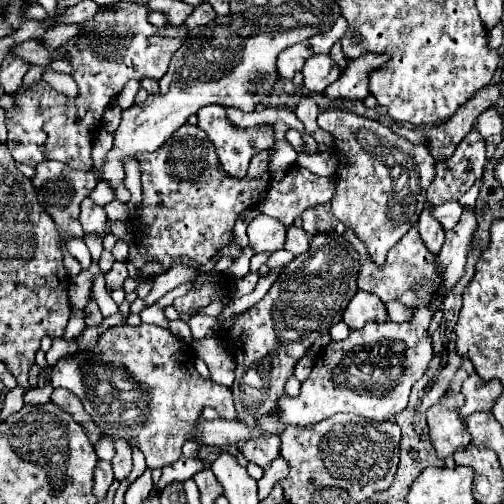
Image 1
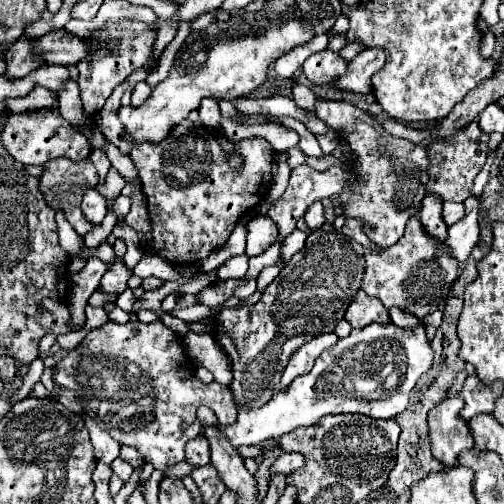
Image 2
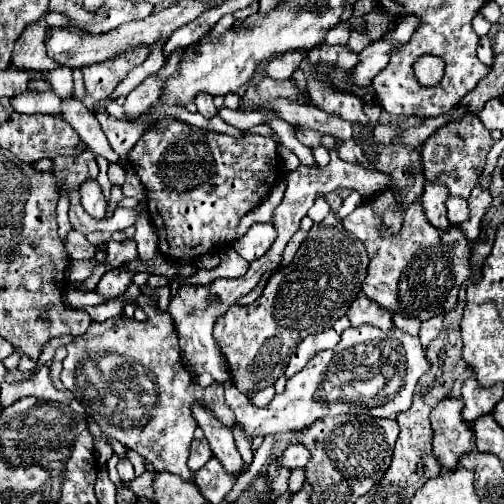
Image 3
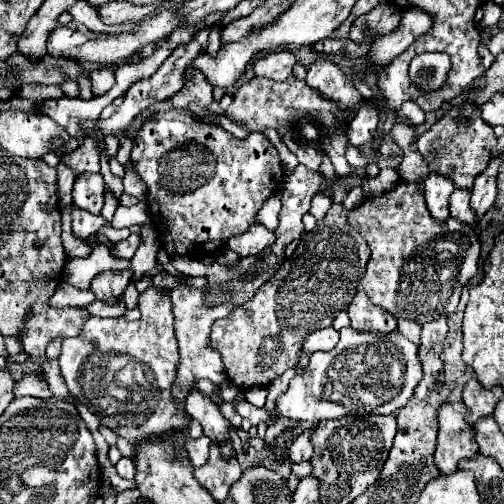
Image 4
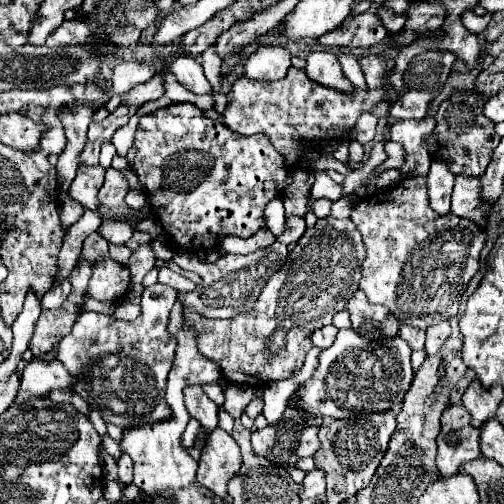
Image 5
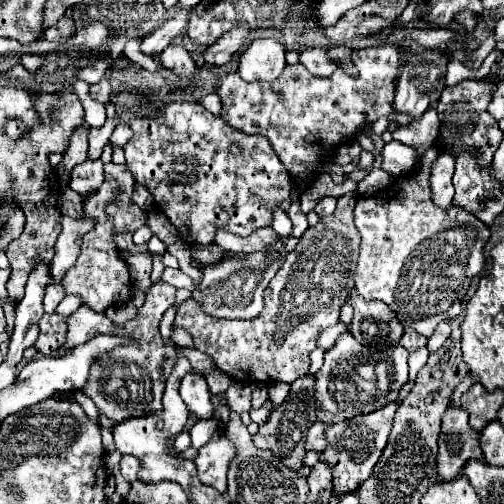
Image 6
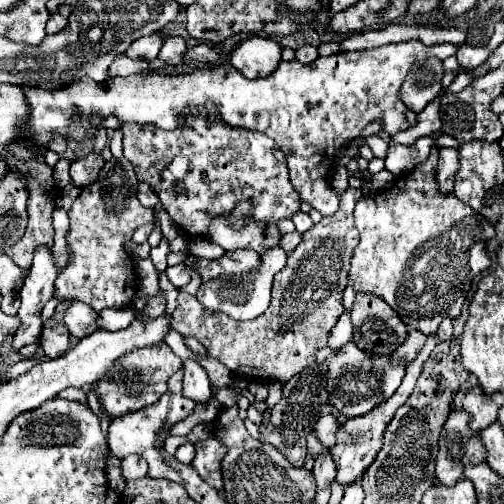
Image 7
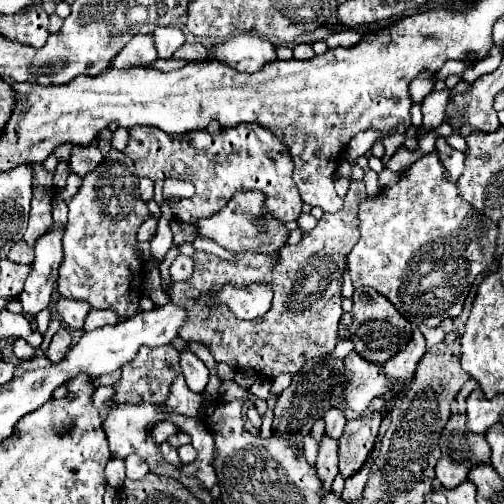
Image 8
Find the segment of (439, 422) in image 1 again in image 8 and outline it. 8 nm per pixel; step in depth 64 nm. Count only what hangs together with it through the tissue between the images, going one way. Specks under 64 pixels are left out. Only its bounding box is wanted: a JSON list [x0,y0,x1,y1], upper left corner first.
[436,416,492,488]

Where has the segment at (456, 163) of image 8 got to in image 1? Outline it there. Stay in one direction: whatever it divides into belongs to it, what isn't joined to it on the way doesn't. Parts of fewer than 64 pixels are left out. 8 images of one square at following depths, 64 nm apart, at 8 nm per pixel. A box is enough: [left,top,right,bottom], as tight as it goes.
[418,204,446,254]

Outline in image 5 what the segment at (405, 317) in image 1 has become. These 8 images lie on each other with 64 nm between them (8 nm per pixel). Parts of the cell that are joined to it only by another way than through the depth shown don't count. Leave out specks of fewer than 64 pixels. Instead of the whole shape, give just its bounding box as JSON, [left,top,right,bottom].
[400,324,426,350]

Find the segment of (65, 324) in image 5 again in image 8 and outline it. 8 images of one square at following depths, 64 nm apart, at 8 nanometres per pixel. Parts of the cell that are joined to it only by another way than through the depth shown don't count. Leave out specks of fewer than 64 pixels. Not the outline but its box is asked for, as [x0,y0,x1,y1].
[46,328,70,362]

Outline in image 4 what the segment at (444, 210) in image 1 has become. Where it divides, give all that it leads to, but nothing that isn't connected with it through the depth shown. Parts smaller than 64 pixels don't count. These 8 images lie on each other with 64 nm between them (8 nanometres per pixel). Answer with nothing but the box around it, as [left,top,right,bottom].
[450,188,476,224]

